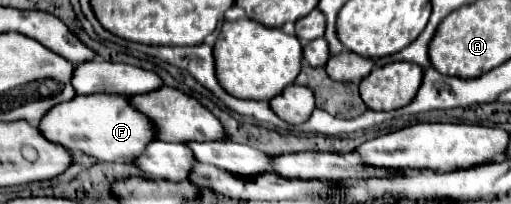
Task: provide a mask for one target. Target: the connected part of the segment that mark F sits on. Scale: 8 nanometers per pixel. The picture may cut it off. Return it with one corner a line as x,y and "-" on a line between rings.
93,93
75,95
71,101
57,103
41,117
37,127
47,141
57,143
67,151
81,151
103,161
129,161
141,155
145,143
155,139
151,127
147,125
149,123
143,119
143,115
137,113
131,103
127,103
127,97
113,93

